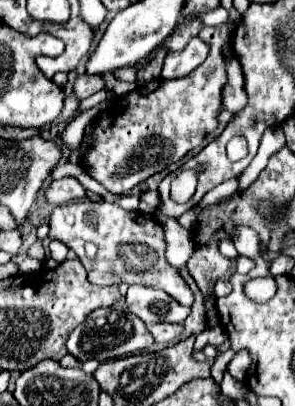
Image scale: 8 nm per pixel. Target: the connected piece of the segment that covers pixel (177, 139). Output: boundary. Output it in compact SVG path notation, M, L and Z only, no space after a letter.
M227 24L219 28L203 26L199 38L209 44L209 56L199 68L183 78L151 80L127 96L115 98L109 108L89 124L87 130L93 130L93 148L81 166L111 194L127 194L139 182L165 170L171 160L177 162L189 150L201 146L203 136L213 134L219 126L217 116L223 106L223 86L227 82L221 46L229 40L229 28Z

